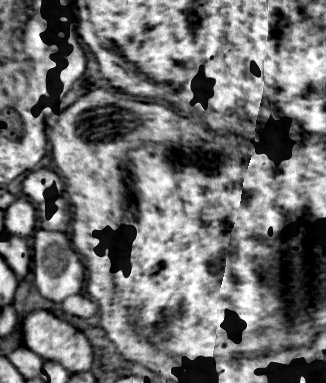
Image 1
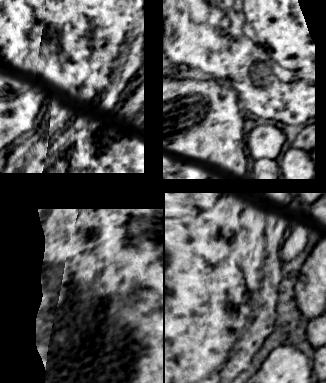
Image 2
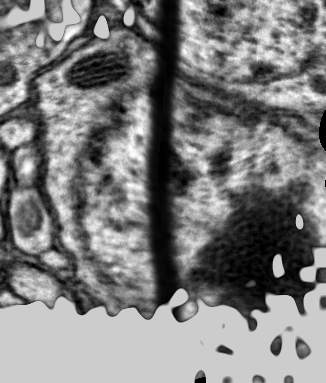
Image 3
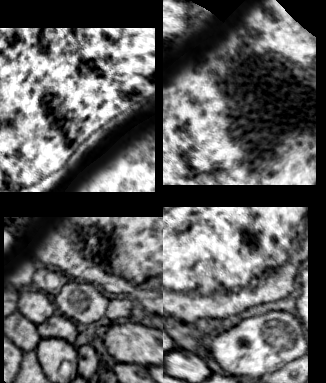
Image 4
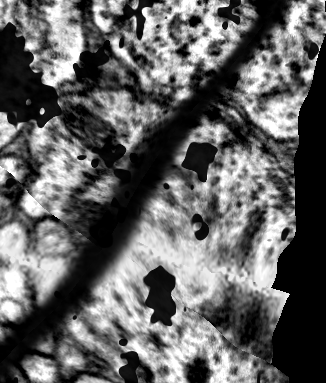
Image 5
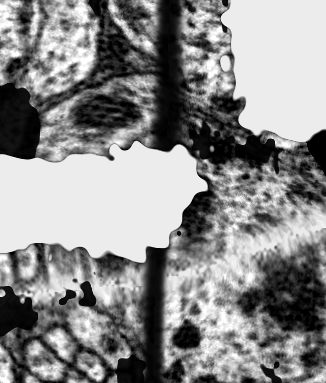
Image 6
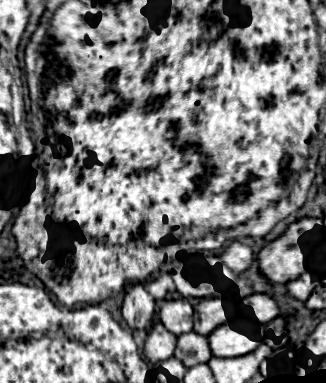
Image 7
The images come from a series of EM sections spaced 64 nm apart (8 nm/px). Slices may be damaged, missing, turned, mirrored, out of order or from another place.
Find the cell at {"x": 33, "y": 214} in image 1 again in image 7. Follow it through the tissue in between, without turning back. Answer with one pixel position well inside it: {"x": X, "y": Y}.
{"x": 177, "y": 316}

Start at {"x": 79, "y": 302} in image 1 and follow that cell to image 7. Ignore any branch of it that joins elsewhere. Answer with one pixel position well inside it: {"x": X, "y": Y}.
{"x": 238, "y": 256}

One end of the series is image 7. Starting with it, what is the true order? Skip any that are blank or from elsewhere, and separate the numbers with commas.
7, 6, 5, 4, 3, 2, 1

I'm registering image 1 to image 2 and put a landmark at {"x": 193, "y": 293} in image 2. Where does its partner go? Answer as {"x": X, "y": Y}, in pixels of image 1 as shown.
{"x": 194, "y": 299}

